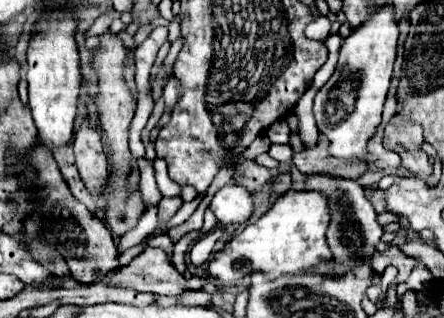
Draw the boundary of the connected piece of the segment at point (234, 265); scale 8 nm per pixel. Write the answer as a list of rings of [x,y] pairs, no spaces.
[[[291,188],[269,208],[267,214],[255,224],[245,226],[223,246],[223,250],[213,254],[213,260],[209,262],[209,280],[215,286],[233,286],[255,270],[273,272],[277,278],[283,274],[305,274],[323,266],[331,260],[331,250],[325,242],[327,226],[327,198],[319,192],[297,192]]]

